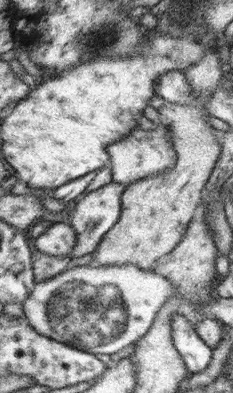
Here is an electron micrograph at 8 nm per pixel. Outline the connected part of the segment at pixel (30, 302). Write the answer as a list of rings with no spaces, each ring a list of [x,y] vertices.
[[[89,263],[68,268],[49,279],[36,281],[34,291],[28,300],[22,303],[22,307],[26,319],[40,335],[95,354],[99,361],[109,365],[112,353],[123,354],[124,351],[131,351],[133,346],[139,344],[139,339],[150,332],[163,305],[175,296],[177,296],[175,284],[163,274],[153,270],[142,270],[139,266],[131,264],[99,266]]]

